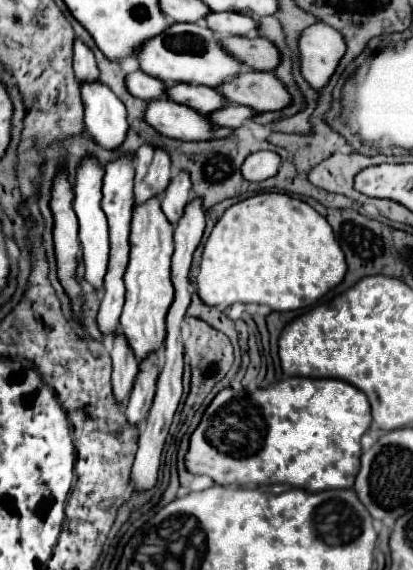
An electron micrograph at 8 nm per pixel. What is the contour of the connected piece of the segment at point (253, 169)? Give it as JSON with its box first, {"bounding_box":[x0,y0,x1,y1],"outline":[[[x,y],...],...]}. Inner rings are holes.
{"bounding_box":[241,151,281,181],"outline":[[[259,151],[245,159],[241,171],[247,181],[263,181],[279,171],[281,157],[275,151]]]}

